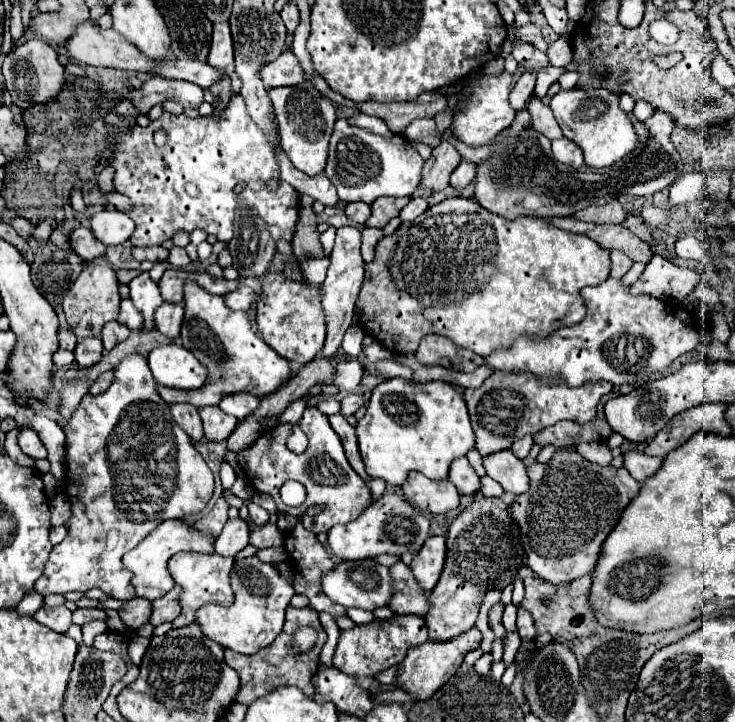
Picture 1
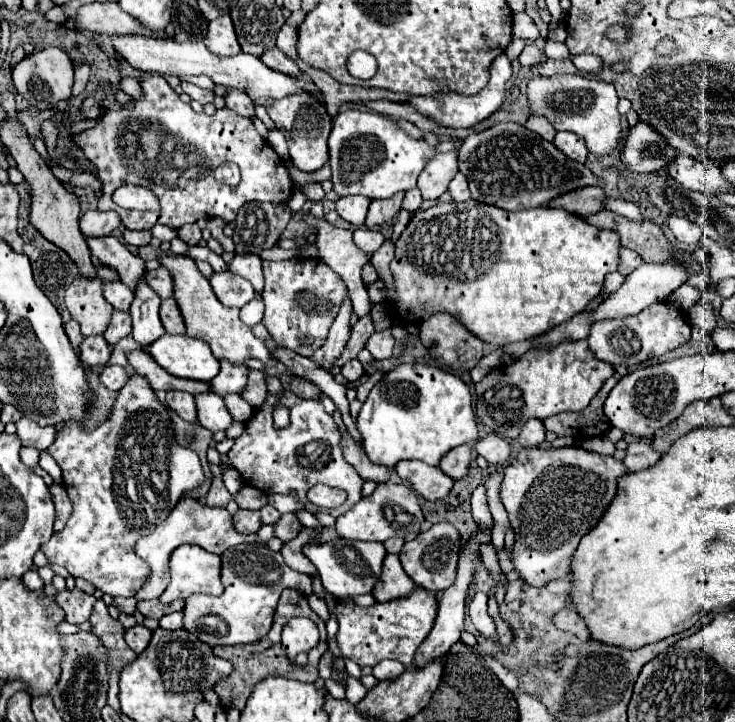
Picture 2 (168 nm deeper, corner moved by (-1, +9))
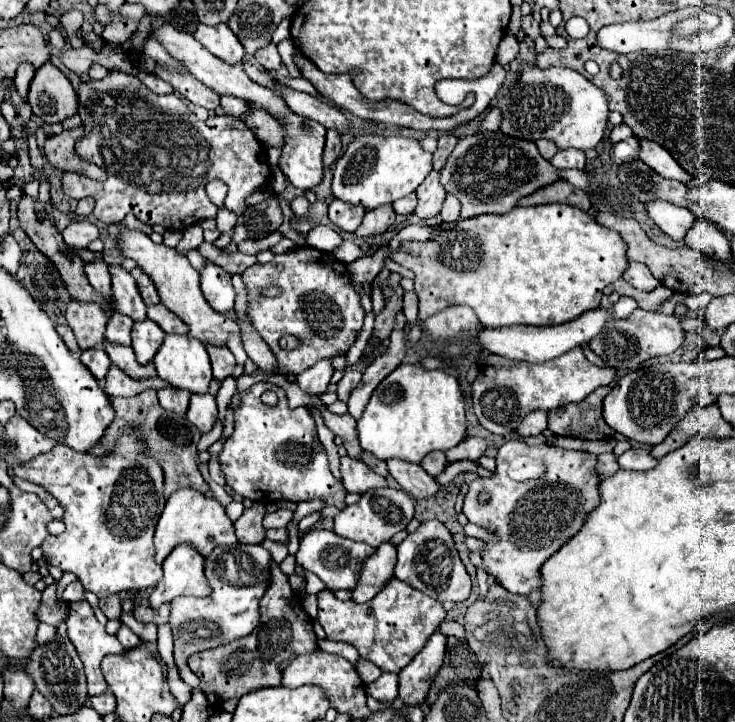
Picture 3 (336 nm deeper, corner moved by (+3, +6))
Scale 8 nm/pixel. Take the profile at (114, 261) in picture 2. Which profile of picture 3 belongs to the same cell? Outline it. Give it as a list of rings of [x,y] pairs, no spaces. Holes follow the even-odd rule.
[[[107,264],[111,278],[113,278],[113,300],[115,300],[115,310],[133,318],[133,320],[145,320],[147,316],[147,306],[141,300],[137,282],[133,276],[119,264]]]

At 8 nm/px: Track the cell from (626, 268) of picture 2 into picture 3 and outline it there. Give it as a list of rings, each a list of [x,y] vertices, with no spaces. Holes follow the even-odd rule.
[[[629,262],[627,270],[623,272],[623,278],[635,286],[637,290],[655,290],[659,286],[659,280],[649,272],[649,268],[641,262]]]

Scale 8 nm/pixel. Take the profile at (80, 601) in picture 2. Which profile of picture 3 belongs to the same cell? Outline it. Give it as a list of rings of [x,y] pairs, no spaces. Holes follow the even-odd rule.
[[[57,584],[47,586],[43,590],[43,600],[41,600],[41,606],[37,610],[37,618],[45,624],[59,626],[61,622],[67,620],[67,616],[69,616],[69,606],[65,600],[61,600]]]

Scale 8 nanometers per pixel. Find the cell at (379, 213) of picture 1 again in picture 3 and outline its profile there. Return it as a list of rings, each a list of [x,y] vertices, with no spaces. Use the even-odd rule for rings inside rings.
[[[383,204],[375,210],[369,210],[361,222],[361,226],[355,230],[355,234],[359,238],[365,238],[365,236],[375,236],[375,234],[381,234],[385,230],[389,230],[393,224],[395,224],[395,218],[397,214],[393,212],[393,206],[391,204]]]

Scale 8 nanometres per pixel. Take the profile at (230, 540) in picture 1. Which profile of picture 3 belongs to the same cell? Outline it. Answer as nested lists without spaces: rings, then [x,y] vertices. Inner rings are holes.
[[[253,502],[251,508],[243,512],[243,516],[235,522],[235,534],[241,544],[261,544],[265,538],[265,528],[261,524],[267,514],[267,506],[261,502]]]

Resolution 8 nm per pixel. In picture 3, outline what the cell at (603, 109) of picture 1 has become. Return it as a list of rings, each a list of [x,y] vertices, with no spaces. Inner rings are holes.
[[[529,66],[523,70],[521,80],[515,84],[515,88],[503,96],[497,104],[497,108],[503,112],[501,132],[523,138],[523,140],[539,140],[547,138],[553,140],[559,148],[579,148],[579,150],[593,150],[605,136],[607,124],[609,124],[609,102],[603,88],[597,88],[591,80],[581,76],[575,70],[569,68],[547,68],[539,70],[537,66]]]

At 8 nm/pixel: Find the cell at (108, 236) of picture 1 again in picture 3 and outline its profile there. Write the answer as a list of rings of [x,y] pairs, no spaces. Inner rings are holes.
[[[73,220],[63,230],[63,240],[75,248],[87,248],[97,238],[99,238],[99,228],[91,220]]]

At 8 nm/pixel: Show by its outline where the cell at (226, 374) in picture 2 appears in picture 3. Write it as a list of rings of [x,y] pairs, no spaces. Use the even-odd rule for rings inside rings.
[[[209,346],[207,348],[209,358],[211,358],[211,366],[213,366],[213,378],[223,382],[227,376],[233,374],[233,368],[237,366],[233,354],[229,352],[229,348],[217,348],[217,346]]]

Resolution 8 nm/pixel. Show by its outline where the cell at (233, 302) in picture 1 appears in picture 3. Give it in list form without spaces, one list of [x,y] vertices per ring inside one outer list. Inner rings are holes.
[[[207,262],[207,266],[201,270],[201,290],[209,306],[213,306],[217,312],[225,314],[233,308],[237,294],[231,284],[231,276],[221,266]]]

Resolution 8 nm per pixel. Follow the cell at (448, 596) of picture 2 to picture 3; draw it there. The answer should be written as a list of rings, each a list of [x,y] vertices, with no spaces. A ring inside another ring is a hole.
[[[437,630],[411,664],[399,672],[399,698],[405,700],[407,706],[421,706],[425,702],[427,690],[443,664],[445,644],[447,636]]]

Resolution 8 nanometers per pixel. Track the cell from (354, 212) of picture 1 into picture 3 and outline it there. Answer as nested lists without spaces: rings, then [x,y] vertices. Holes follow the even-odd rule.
[[[337,198],[329,204],[329,220],[335,226],[339,226],[341,230],[347,230],[347,232],[357,230],[357,226],[361,224],[365,212],[367,212],[365,208],[349,204],[349,202],[343,202],[343,200],[337,200]]]

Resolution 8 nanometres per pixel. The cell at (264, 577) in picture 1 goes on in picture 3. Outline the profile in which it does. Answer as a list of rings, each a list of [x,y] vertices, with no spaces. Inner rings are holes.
[[[233,544],[215,548],[205,558],[205,576],[213,588],[207,598],[191,598],[181,596],[171,602],[171,630],[175,640],[175,662],[183,672],[185,660],[193,652],[201,652],[207,648],[217,648],[227,644],[229,640],[237,640],[241,636],[249,636],[259,624],[259,602],[269,588],[271,580],[271,552],[259,544]]]

